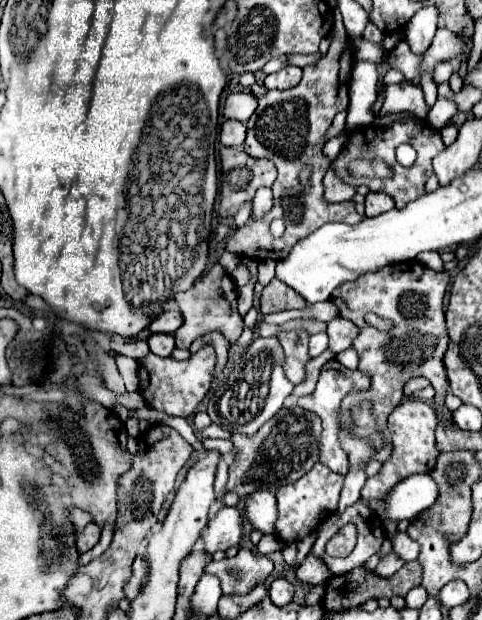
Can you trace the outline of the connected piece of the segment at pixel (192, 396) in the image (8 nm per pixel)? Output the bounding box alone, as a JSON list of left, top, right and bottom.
[138,346,216,418]

